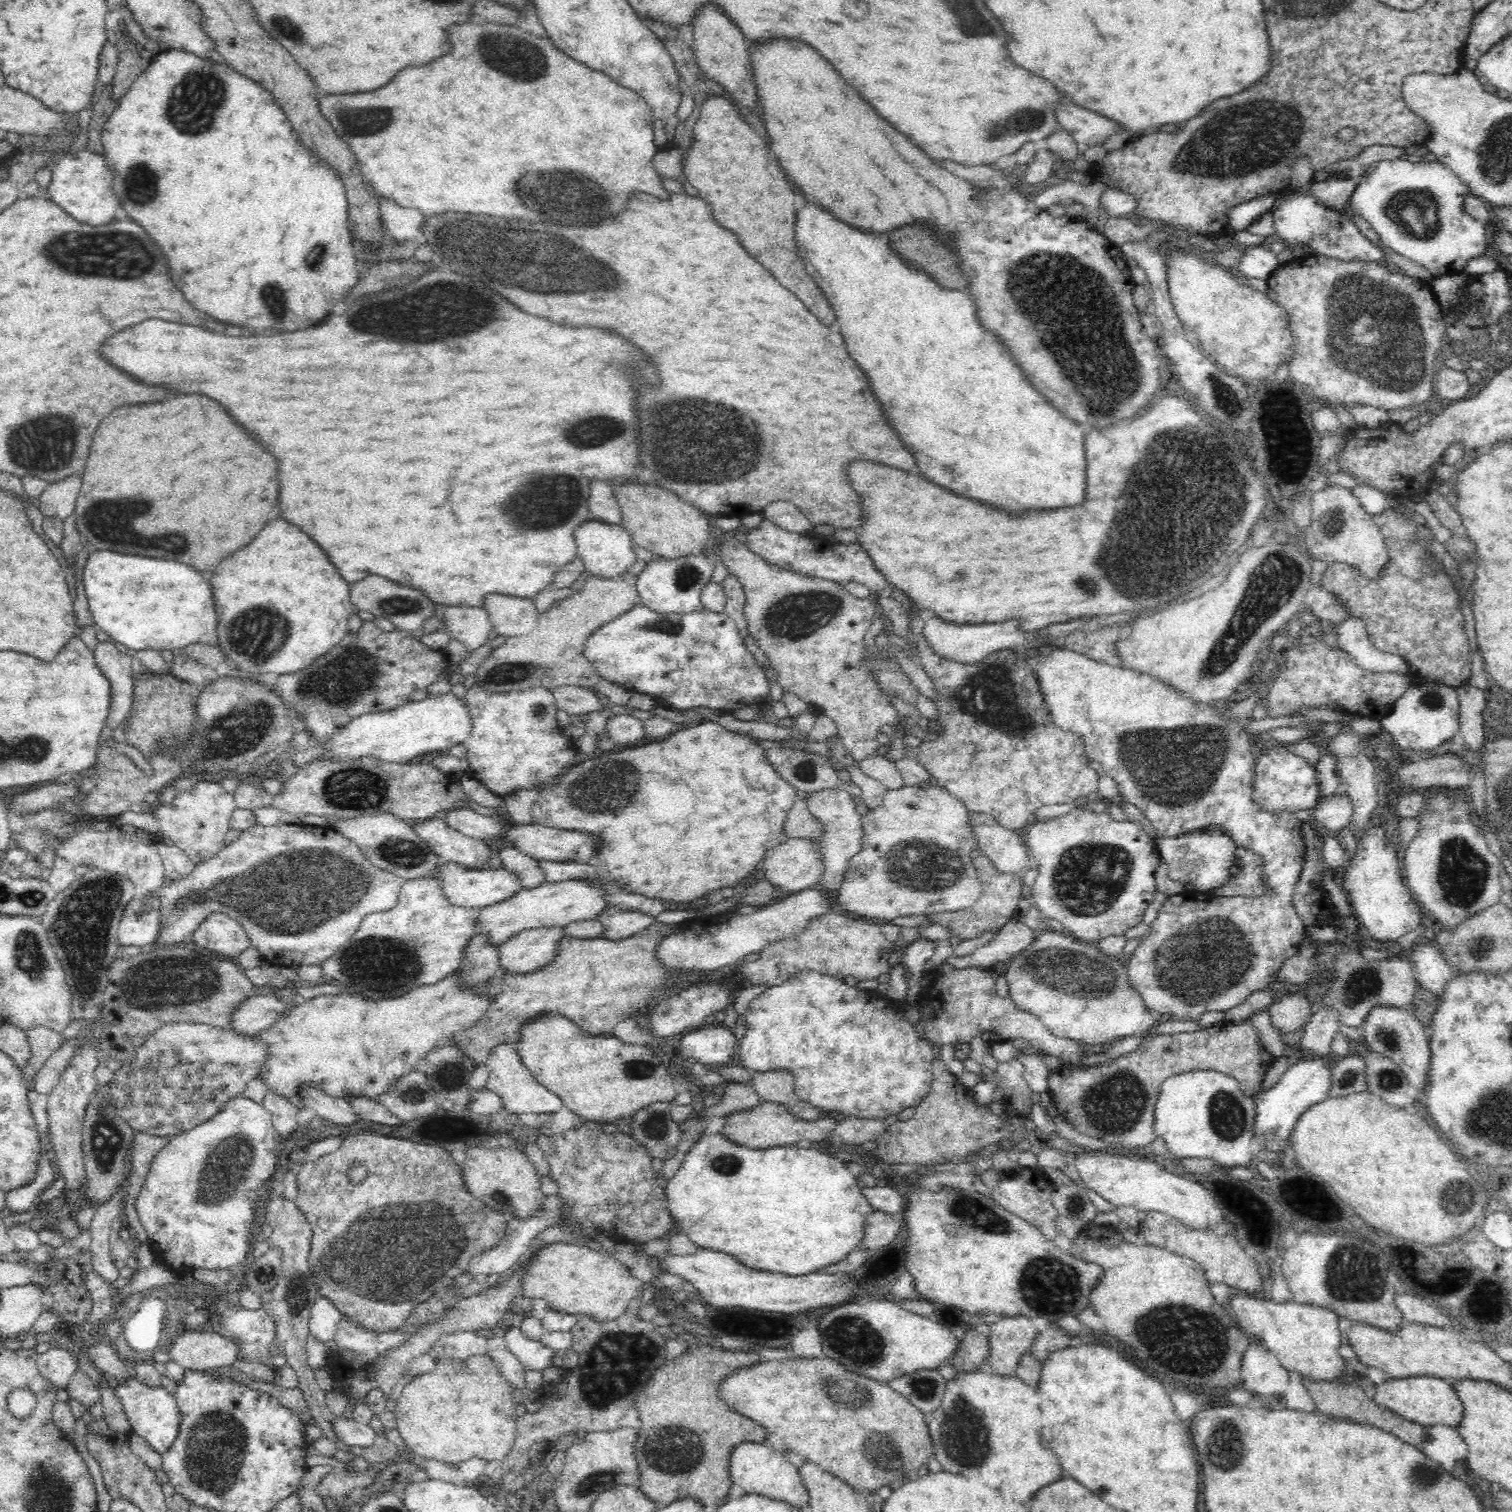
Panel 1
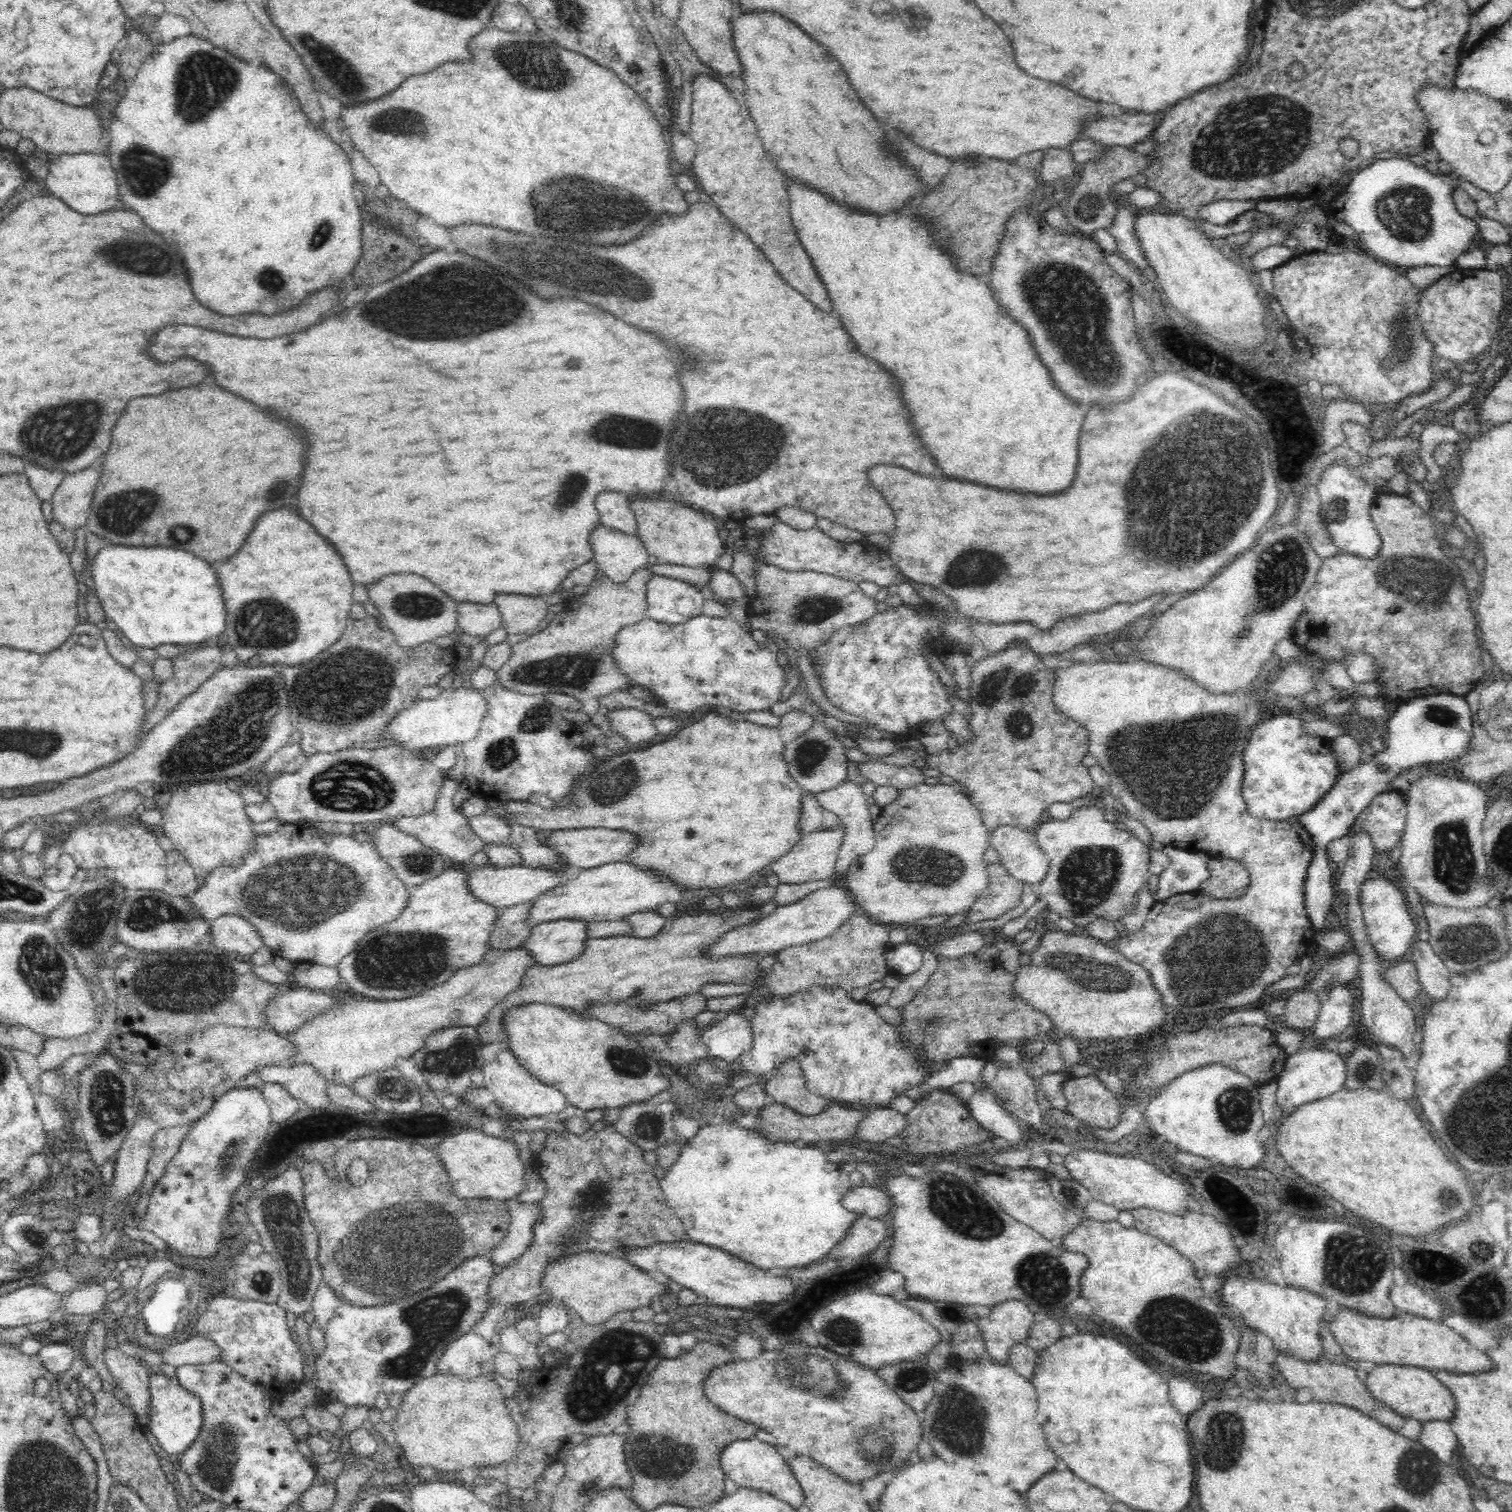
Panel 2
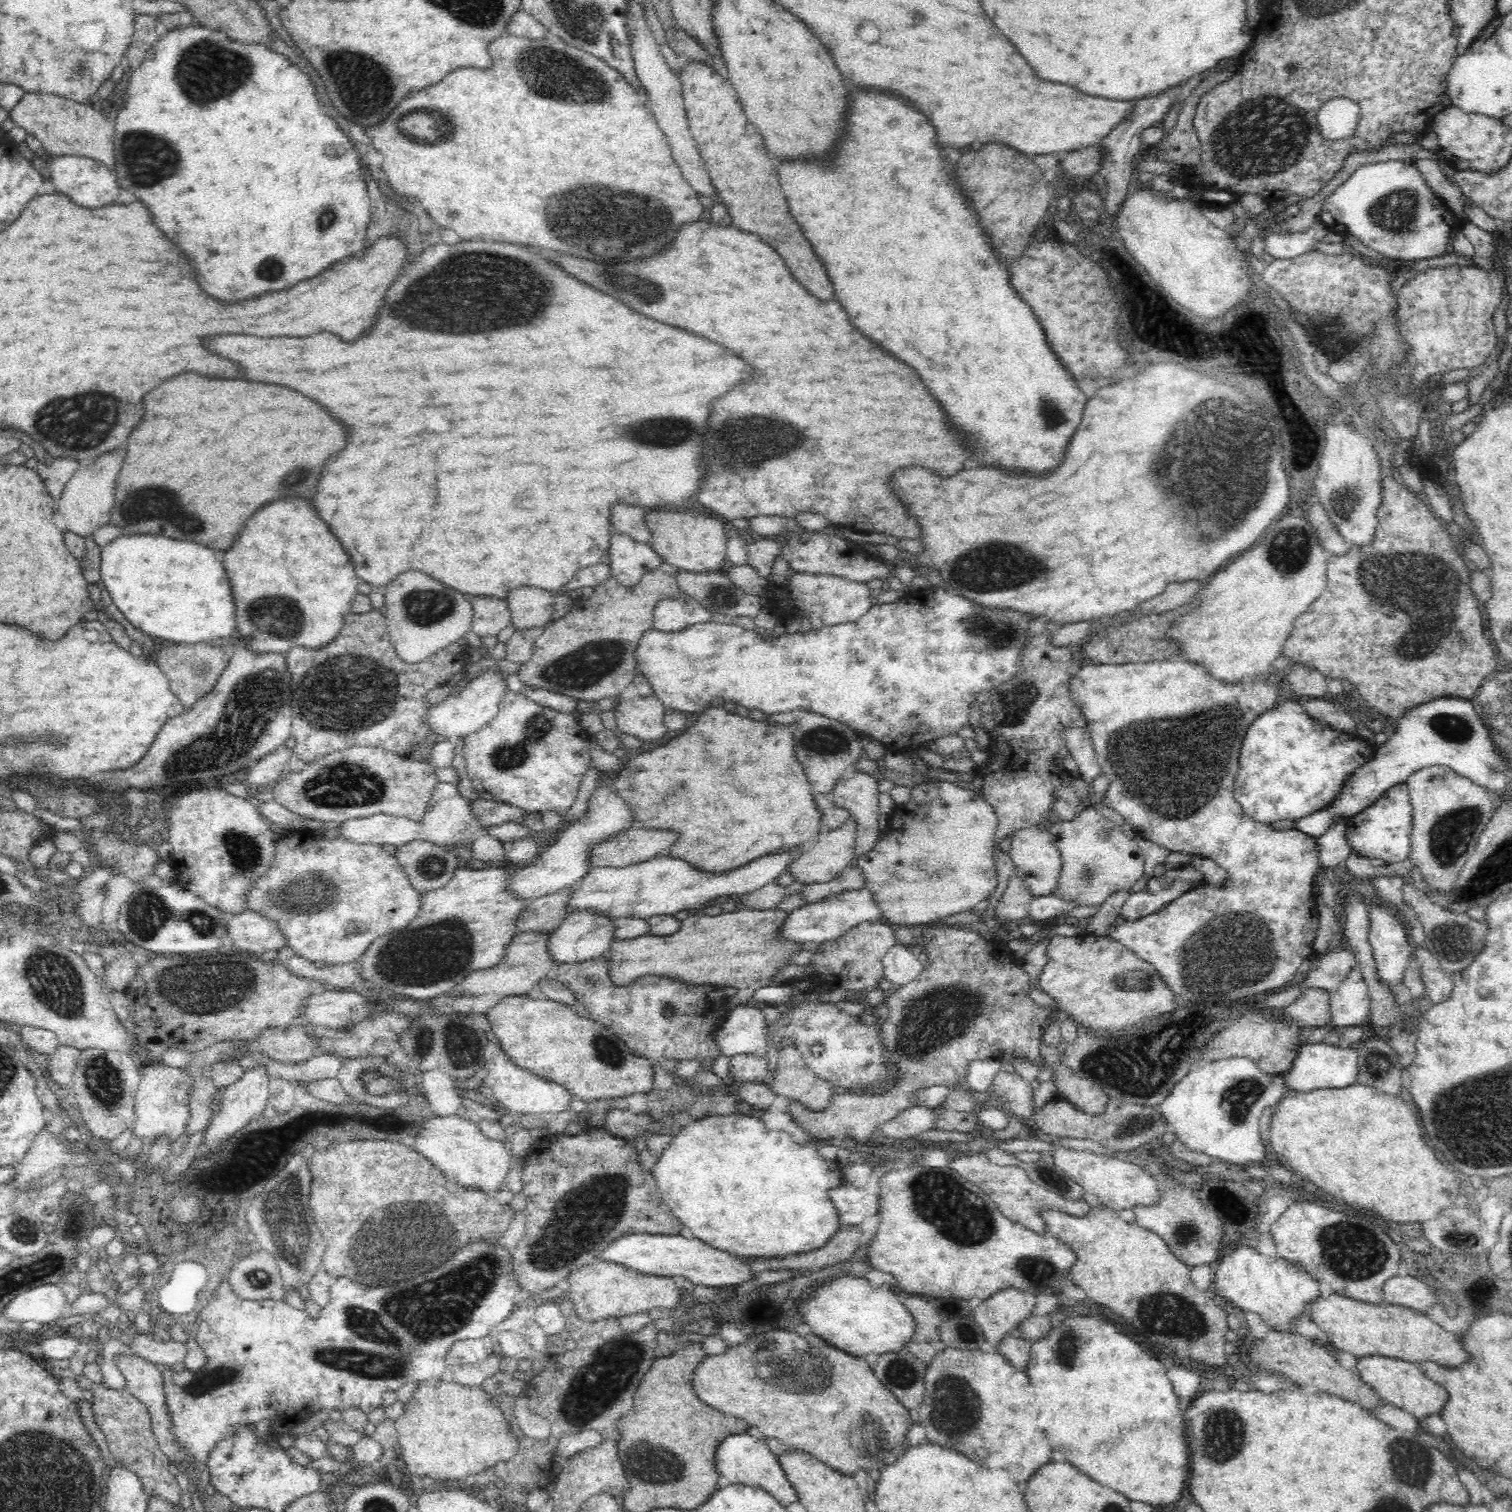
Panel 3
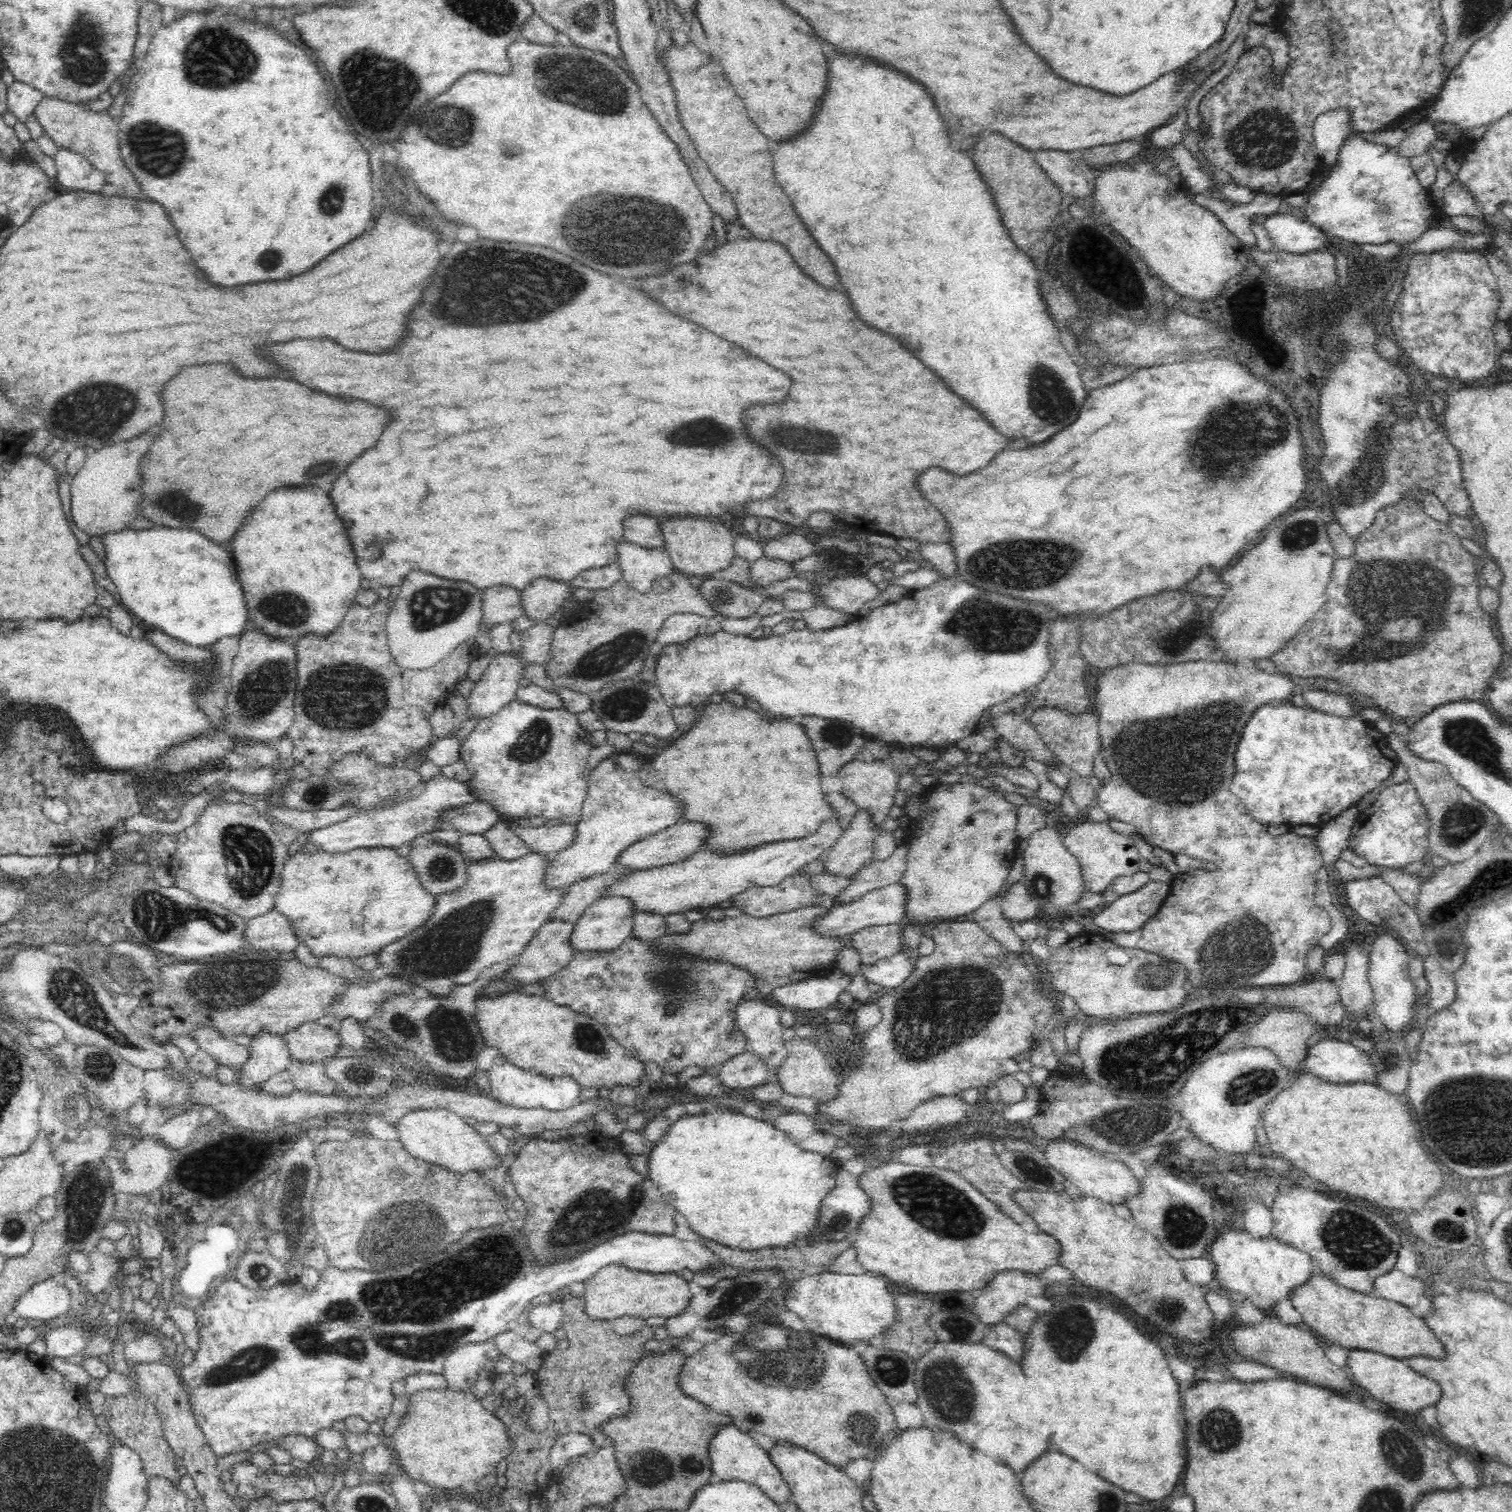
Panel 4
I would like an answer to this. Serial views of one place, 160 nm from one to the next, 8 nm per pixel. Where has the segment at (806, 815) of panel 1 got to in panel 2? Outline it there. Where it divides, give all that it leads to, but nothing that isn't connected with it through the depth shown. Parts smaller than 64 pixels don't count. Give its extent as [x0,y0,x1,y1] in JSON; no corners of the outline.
[800,793,840,837]

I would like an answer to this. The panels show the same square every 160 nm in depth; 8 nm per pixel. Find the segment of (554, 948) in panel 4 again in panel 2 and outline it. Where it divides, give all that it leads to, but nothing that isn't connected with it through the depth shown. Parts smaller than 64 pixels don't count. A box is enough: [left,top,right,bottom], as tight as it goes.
[284,945,536,1087]

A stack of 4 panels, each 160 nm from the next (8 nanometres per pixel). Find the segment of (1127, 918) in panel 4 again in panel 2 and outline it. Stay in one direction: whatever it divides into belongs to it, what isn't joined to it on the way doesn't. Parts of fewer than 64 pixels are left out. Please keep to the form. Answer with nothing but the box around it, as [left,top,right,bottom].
[1152,845,1214,903]

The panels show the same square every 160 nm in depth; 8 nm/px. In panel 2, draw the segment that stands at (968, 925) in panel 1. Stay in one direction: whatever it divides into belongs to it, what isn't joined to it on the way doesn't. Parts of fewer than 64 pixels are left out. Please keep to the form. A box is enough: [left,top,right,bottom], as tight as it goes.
[964,863,1024,924]

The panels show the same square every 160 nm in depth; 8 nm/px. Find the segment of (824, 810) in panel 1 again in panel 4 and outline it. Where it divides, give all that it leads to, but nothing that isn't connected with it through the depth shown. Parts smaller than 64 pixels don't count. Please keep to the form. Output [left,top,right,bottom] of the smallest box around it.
[839,760,900,828]

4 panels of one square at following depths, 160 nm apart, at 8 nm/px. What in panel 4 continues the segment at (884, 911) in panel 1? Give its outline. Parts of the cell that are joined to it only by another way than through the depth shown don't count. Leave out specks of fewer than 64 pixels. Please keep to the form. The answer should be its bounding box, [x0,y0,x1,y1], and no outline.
[898,782,1018,923]

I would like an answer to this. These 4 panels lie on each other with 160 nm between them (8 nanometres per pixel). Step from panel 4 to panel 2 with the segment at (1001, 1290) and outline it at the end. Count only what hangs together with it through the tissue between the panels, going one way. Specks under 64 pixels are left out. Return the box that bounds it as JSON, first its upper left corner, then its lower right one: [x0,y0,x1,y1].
[976,1299,1035,1364]

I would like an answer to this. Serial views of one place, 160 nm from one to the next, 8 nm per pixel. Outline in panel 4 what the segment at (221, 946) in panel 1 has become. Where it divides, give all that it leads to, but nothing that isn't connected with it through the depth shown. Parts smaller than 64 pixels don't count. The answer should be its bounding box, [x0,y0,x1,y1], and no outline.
[245,908,300,952]

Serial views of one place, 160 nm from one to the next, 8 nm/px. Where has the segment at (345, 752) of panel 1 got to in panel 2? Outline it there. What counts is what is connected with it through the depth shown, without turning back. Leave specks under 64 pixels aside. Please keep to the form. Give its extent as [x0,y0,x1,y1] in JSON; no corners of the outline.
[382,687,488,752]

